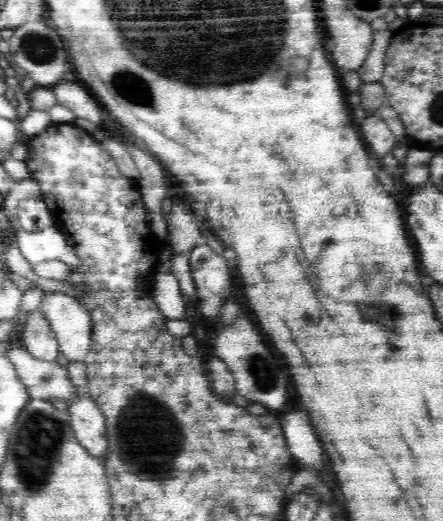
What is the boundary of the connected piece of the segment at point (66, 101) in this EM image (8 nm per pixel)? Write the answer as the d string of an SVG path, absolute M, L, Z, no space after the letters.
M60 83L50 90L56 96L56 104L63 105L68 108L76 118L92 121L97 127L100 125L100 119L104 115L104 111L100 109L100 105L90 97L90 91L84 89L78 83Z

